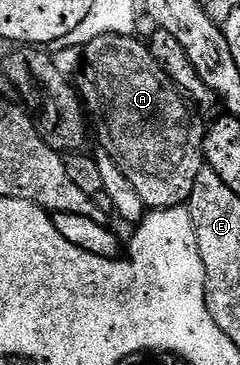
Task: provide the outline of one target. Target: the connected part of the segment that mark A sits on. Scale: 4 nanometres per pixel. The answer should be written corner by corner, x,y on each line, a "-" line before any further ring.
97,37
97,41
89,41
85,55
103,102
106,151
137,189
144,208
164,211
184,206
190,200
193,185
197,185
197,173
205,165
204,120
139,37

